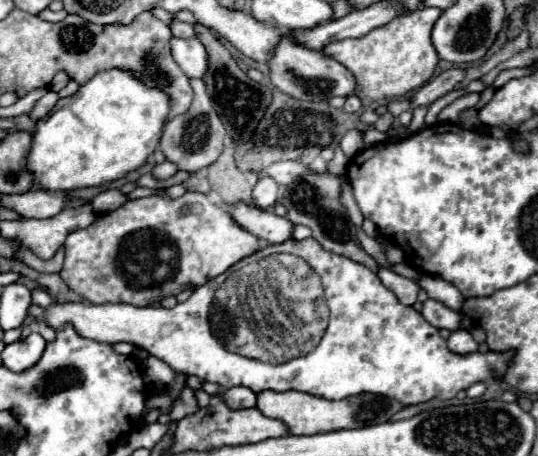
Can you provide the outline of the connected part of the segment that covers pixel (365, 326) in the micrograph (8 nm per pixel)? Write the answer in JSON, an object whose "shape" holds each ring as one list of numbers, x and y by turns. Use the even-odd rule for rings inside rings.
{"shape":[[314,238,302,242,288,240,274,246,270,244,258,252,258,260,278,252,300,256,318,272,330,308,330,322,320,344,308,356,294,358,284,364,262,364,258,360,232,354,212,336,208,312,214,292,224,282,226,274,196,288,186,302,180,302,170,310,162,306,138,308,130,304,68,302,54,304,48,310,32,304,30,314,36,320,44,318,54,330,62,328,64,322,70,322,84,338,106,344,130,342,162,358,176,372,194,374,204,382,216,382,224,388,246,386,254,392,300,390,332,400,370,392,394,398,402,406,410,406,428,402,432,398,450,400,470,384,488,380,490,368,498,376,504,376,510,352,474,352,464,356,450,352,438,330,430,326,412,306,402,306,394,292,388,290,382,280,364,264,324,250]]}

